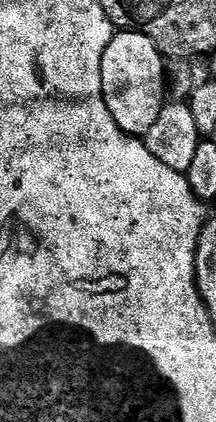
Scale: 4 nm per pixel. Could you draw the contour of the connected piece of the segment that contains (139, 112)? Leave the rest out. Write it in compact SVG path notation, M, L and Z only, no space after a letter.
M120 30L113 35L110 46L106 46L106 54L102 54L102 95L114 122L118 122L128 136L143 138L150 126L158 122L158 114L162 114L166 103L166 60L149 36L131 30Z

